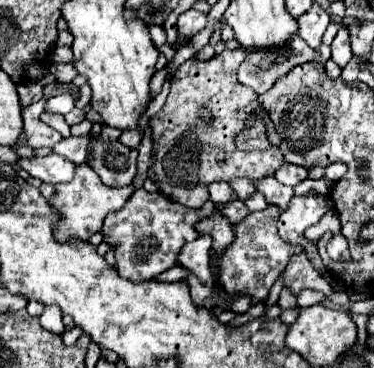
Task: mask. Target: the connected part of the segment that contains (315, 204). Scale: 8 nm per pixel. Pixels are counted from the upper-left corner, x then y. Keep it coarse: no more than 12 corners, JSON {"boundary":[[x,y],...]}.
{"boundary":[[292,197],[280,215],[278,231],[286,243],[301,245],[313,267],[326,267],[304,231],[332,209],[328,197]]}

